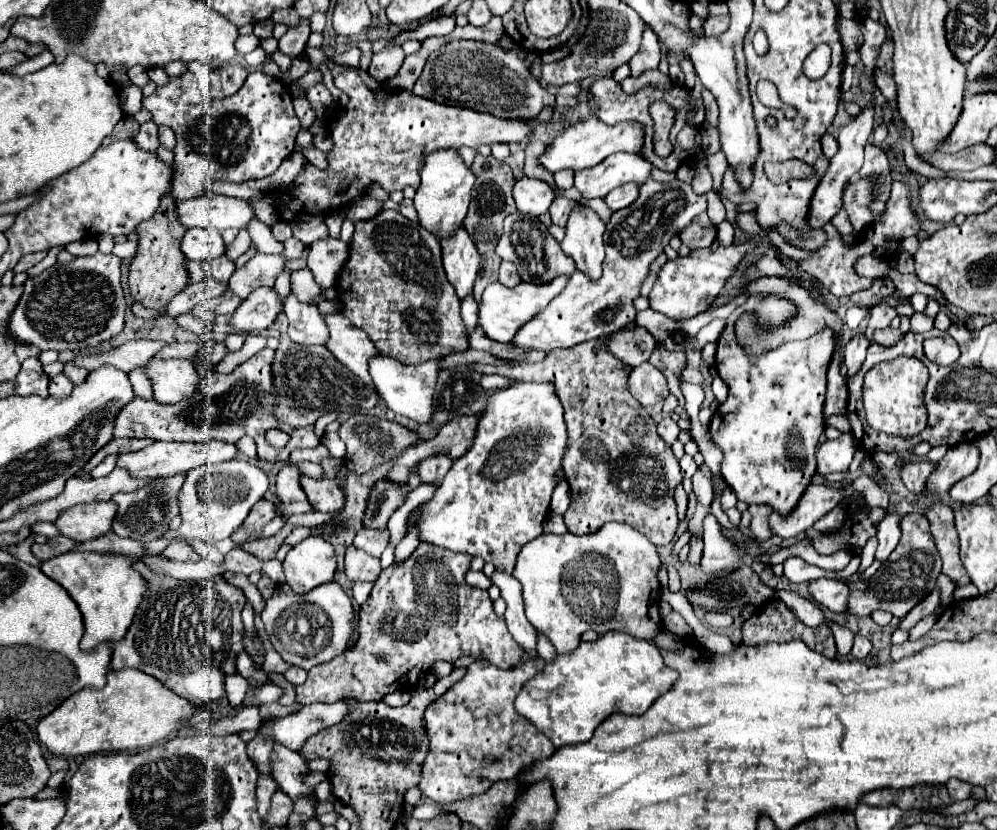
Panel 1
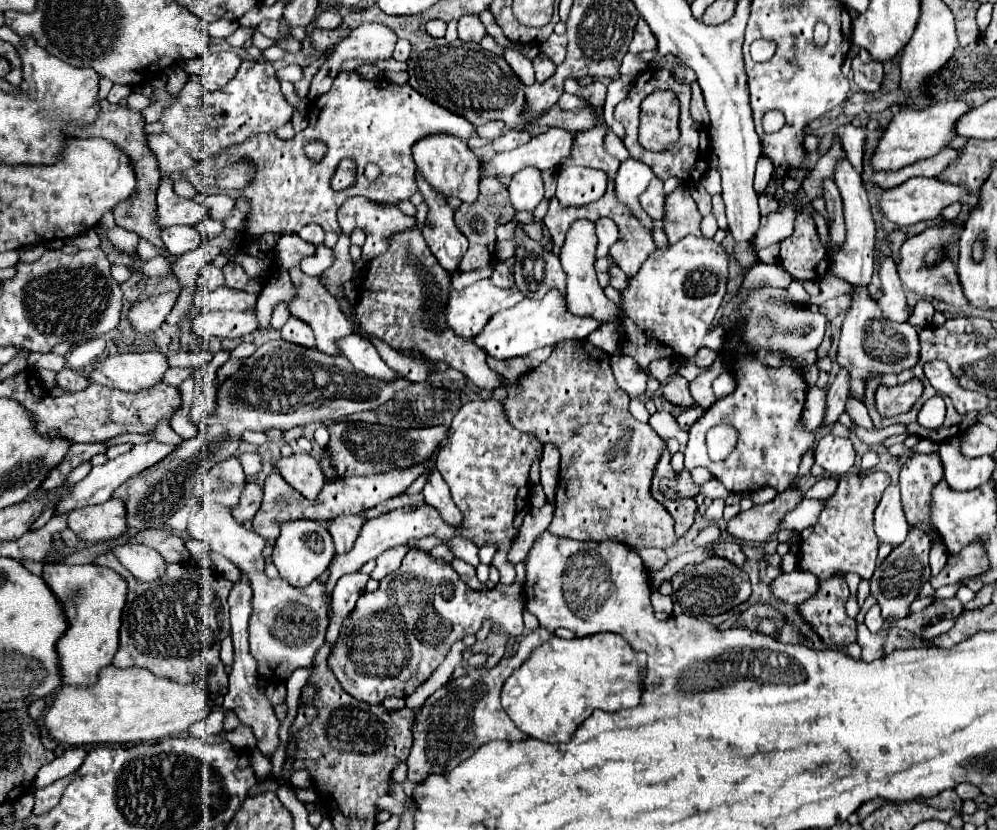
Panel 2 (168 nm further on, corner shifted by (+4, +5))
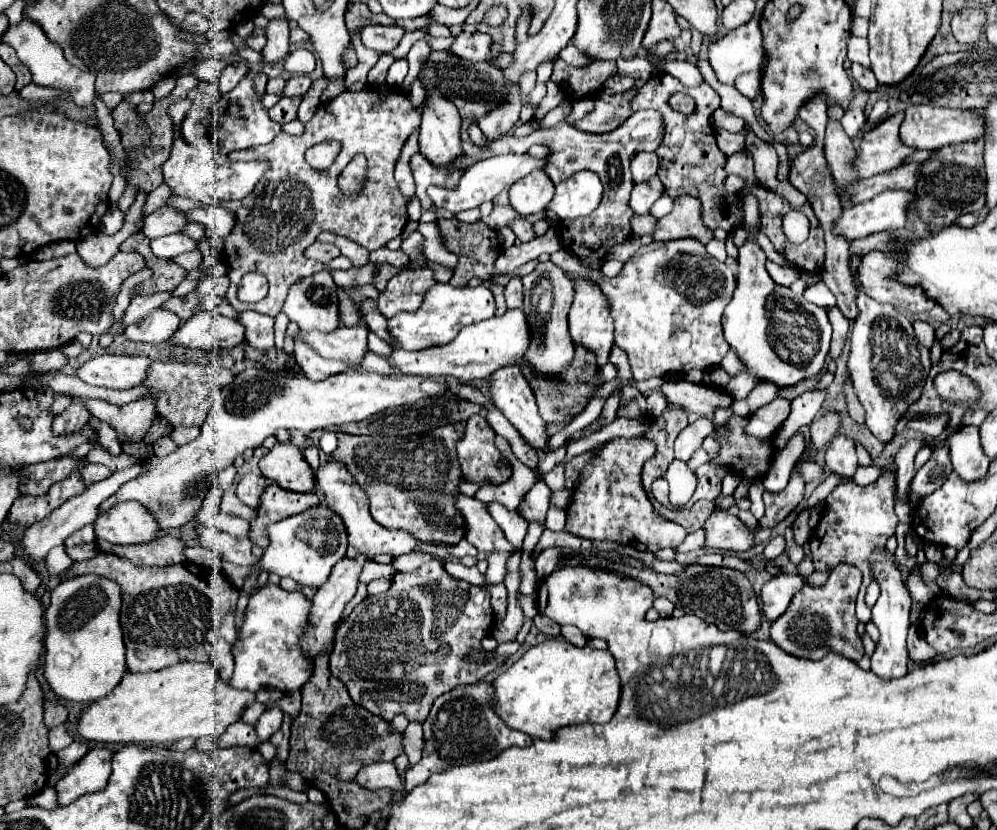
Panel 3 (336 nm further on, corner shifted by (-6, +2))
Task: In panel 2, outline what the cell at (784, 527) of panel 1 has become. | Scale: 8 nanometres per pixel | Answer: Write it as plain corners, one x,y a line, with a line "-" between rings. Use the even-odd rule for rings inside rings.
790,487
778,493
770,503
754,505
748,511
740,511
728,523
726,529
736,539
764,543
778,531
784,515
790,513
802,499
804,499
802,491
798,487

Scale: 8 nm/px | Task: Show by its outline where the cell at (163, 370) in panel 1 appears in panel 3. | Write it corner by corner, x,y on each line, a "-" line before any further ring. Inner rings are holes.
102,354
88,362
84,362
76,376
92,386
102,388
134,388
140,386
146,378
146,370
150,360
146,356
116,356
116,354

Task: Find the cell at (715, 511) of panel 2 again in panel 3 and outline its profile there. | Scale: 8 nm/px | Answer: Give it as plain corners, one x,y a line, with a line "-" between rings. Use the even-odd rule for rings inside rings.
696,530
696,532
692,532
692,534
688,534
686,536
686,540
682,542
682,546
676,546
676,550
674,552
692,552
692,550
698,550
700,546
702,546
702,536
704,536
704,532
702,530

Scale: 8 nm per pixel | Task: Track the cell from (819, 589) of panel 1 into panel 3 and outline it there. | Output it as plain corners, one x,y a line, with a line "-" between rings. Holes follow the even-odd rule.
780,574
766,582
760,592
760,602
762,602
762,612
766,620
774,622
784,610
788,608
792,596
804,586
804,580
800,574

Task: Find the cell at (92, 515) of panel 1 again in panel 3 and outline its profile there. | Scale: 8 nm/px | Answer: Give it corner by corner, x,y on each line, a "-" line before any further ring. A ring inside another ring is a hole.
120,502
98,516
94,530
96,538
112,544
140,544
156,540
160,526
156,526
156,518
138,502

